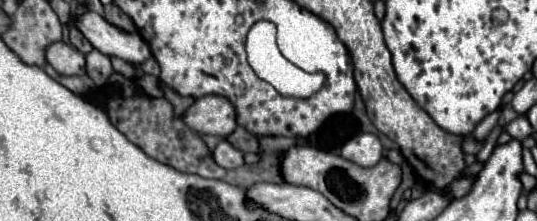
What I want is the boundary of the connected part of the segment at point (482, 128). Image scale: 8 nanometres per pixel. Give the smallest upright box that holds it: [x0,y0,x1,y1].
[474,109,502,139]

